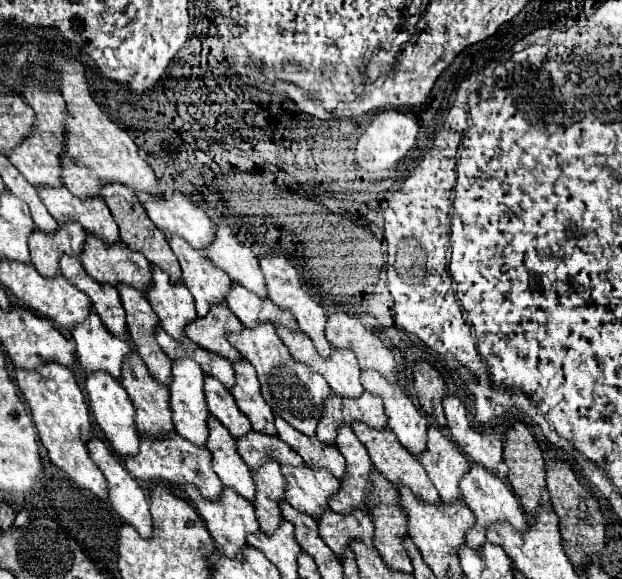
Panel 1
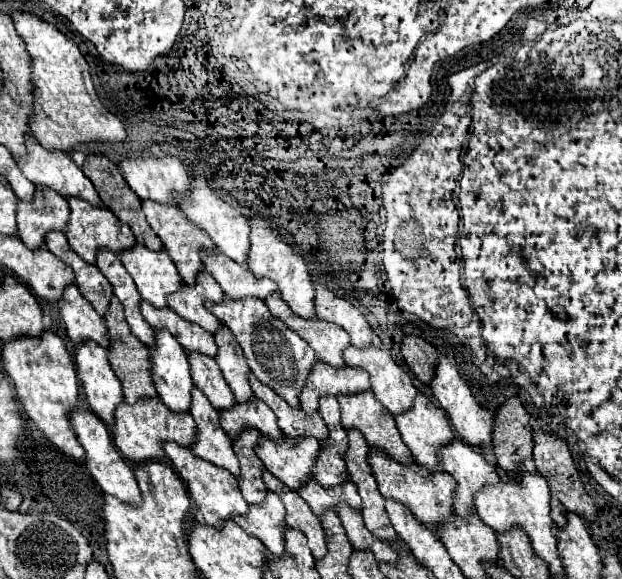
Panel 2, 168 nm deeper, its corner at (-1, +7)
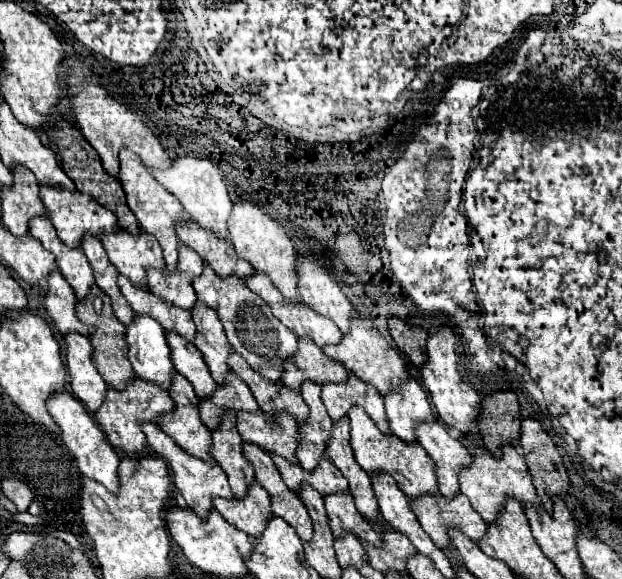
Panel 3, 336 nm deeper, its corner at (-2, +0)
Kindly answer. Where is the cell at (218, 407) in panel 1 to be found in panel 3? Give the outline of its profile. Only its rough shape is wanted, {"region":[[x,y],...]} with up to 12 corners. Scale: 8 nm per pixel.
{"region":[[168,332],[174,368],[202,400],[216,392],[204,356]]}

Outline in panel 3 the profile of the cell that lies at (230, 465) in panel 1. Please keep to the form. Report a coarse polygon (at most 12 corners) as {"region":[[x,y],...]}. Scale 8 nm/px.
{"region":[[178,372],[170,396],[176,412],[160,428],[188,454],[216,462],[212,432],[200,420],[200,398]]}

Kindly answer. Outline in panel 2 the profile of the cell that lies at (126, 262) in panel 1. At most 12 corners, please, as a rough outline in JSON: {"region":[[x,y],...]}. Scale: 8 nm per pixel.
{"region":[[67,197],[65,237],[95,263],[99,247],[135,245],[129,225],[105,205]]}

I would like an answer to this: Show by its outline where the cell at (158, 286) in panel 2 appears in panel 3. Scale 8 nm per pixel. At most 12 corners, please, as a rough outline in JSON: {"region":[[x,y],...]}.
{"region":[[120,230],[100,240],[110,262],[148,290],[148,268],[166,268],[158,240]]}

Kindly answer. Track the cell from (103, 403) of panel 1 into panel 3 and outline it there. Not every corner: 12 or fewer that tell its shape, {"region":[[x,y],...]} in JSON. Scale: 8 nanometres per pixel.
{"region":[[66,334],[72,394],[96,412],[108,384],[94,368],[90,338]]}

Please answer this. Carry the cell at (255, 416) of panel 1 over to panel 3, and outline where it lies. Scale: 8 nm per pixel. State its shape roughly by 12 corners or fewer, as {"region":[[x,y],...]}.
{"region":[[198,302],[196,348],[216,384],[226,384],[232,346],[218,314]]}

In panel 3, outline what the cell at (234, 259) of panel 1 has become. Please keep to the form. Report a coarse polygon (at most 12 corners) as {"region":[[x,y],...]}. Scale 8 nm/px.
{"region":[[206,158],[152,176],[204,230],[230,242],[232,200]]}

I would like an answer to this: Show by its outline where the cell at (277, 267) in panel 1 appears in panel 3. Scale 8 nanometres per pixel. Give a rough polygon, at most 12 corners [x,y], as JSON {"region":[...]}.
{"region":[[244,200],[228,226],[238,258],[298,304],[298,252],[278,222]]}

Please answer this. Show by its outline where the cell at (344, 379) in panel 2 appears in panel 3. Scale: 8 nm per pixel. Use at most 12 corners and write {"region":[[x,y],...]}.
{"region":[[312,340],[284,364],[282,384],[300,392],[302,382],[344,384],[350,372]]}

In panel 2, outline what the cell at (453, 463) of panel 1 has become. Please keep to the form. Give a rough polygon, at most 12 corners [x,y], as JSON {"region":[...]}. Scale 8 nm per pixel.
{"region":[[417,393],[395,423],[415,461],[441,469],[455,439],[443,409]]}

